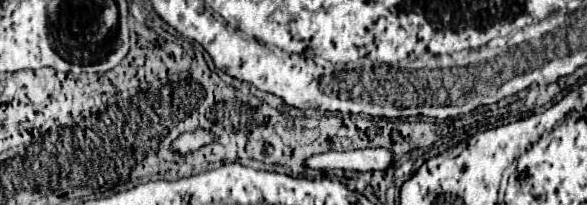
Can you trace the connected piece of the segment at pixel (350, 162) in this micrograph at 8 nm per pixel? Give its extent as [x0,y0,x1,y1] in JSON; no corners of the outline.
[304,149,394,171]

